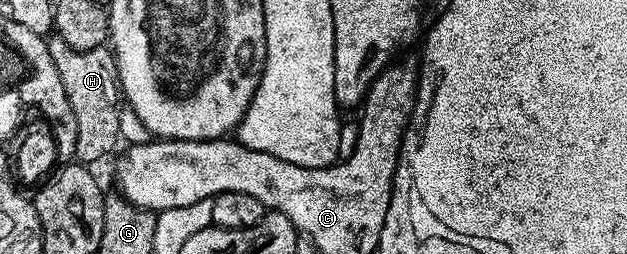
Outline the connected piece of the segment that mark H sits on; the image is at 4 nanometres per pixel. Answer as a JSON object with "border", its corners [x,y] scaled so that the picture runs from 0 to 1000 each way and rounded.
{"border":[[[89,138],[75,157],[75,177],[78,213],[85,213],[85,260],[91,260],[91,291],[97,291],[110,417],[116,417],[116,449],[123,465],[120,630],[134,654],[152,654],[152,642],[167,626],[182,591],[183,563],[191,563],[193,551],[193,350],[182,201],[171,181],[155,197],[116,197],[116,181],[104,181],[104,165],[97,165],[97,150]]]}

